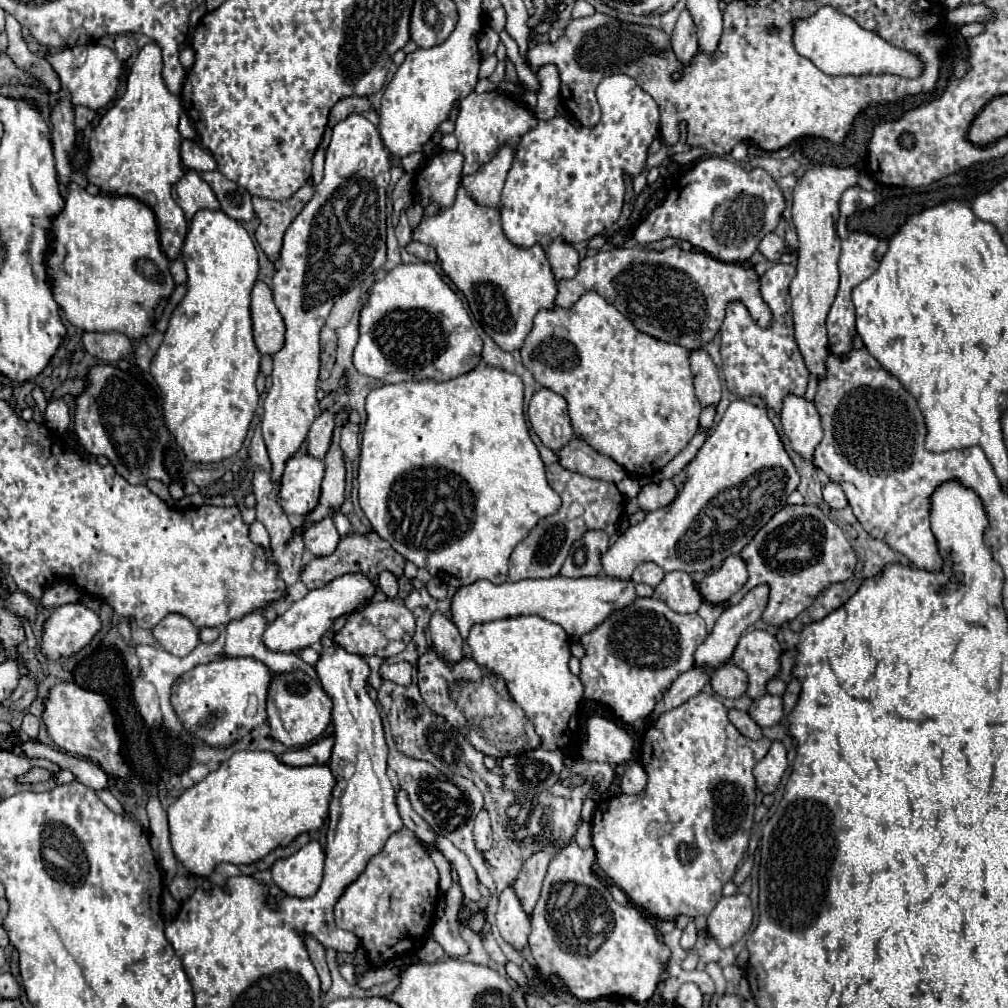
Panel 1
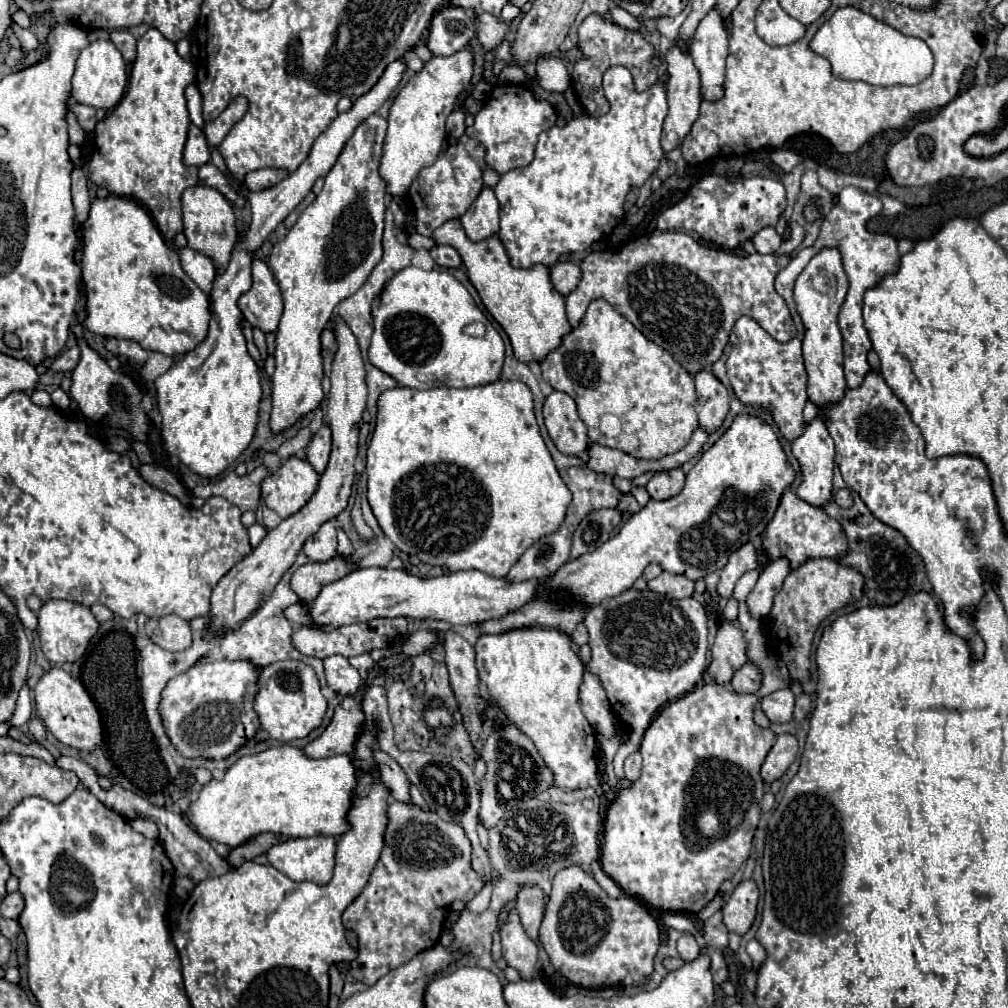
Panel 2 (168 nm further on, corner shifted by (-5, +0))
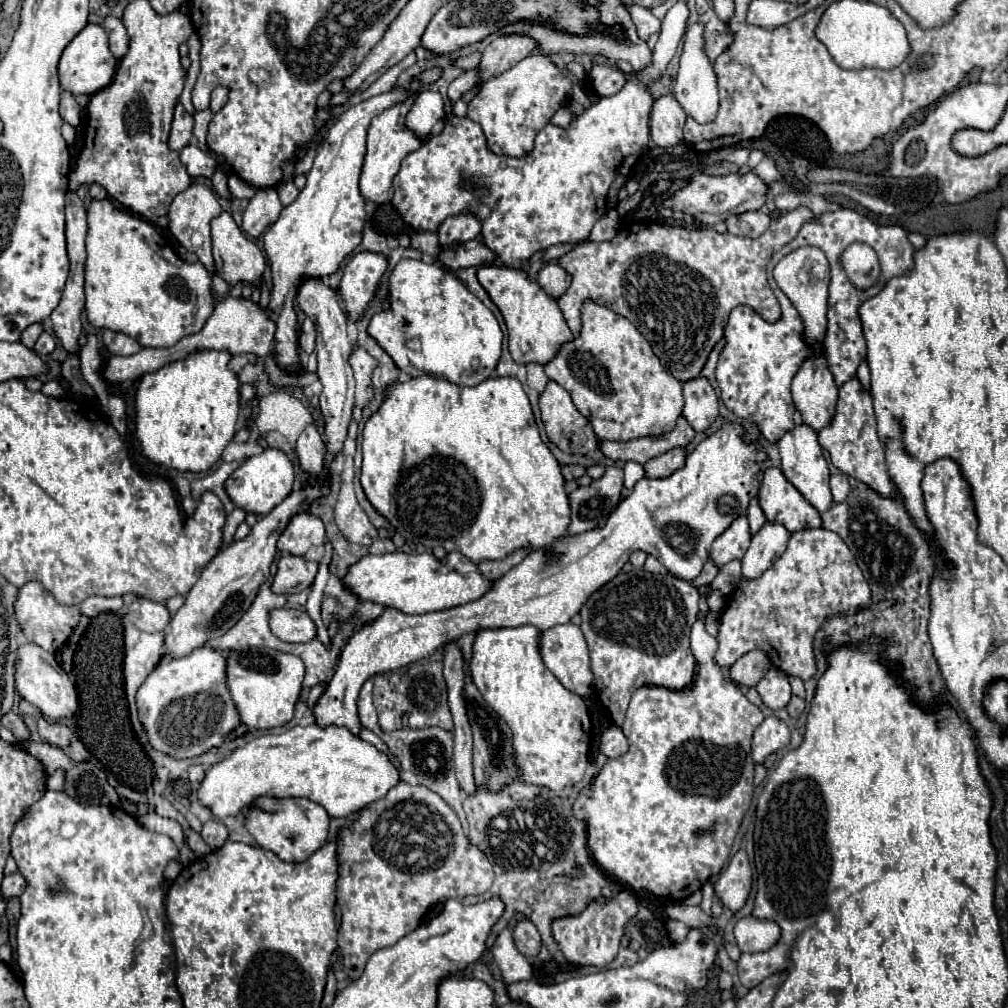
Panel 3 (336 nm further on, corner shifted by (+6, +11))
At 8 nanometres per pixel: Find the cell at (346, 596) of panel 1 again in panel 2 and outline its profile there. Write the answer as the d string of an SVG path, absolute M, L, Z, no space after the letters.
M358 568L348 576L324 586L310 608L310 616L316 624L332 628L394 616L414 620L444 620L452 626L478 624L484 620L502 618L504 614L522 608L530 602L542 582L544 580L526 580L520 584L512 584L504 578L494 578L480 570L464 570L434 578L420 578L408 574L406 570Z

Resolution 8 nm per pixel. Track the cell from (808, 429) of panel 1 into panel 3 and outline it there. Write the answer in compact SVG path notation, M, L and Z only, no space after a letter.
M799 425L791 431L787 431L779 441L779 453L781 453L781 471L787 477L787 481L819 511L823 513L825 509L829 509L829 505L833 505L833 497L829 491L829 467L827 461L823 457L823 449L817 441L817 431L809 425Z

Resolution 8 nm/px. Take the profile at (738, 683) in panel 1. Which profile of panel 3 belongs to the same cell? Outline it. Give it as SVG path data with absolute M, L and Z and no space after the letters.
M749 651L731 665L729 677L737 685L755 687L769 667L771 667L771 661L763 651Z

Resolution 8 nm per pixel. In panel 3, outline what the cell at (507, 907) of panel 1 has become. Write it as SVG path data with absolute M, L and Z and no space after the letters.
M503 929L495 943L493 943L493 959L503 975L505 983L517 983L517 981L527 981L533 977L533 969L529 959L519 953L519 949L515 947L515 939L511 929Z

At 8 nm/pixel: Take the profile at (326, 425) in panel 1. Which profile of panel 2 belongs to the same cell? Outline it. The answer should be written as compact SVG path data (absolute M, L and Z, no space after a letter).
M324 424L316 434L314 438L310 440L310 446L306 448L308 452L308 462L310 466L322 474L326 470L326 464L328 464L328 458L330 458L330 444L332 444L332 438L330 438L330 428Z

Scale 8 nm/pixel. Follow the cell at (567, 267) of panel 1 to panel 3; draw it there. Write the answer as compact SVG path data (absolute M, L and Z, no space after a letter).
M551 261L551 263L547 263L547 265L539 271L537 283L539 283L551 297L557 299L557 297L561 297L561 295L567 291L567 287L569 287L569 283L571 283L571 277L569 277L569 273L567 273L559 263Z

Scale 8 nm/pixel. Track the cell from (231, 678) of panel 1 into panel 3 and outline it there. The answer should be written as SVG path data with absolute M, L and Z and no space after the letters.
M208 644L189 657L164 656L137 691L137 707L151 745L175 759L199 757L211 747L219 747L241 723L227 689L227 657Z

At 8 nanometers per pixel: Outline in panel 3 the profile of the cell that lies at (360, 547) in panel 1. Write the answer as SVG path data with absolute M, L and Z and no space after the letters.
M283 555L279 559L279 569L273 579L273 593L301 593L313 585L313 579L317 575L317 563L307 561L297 555Z

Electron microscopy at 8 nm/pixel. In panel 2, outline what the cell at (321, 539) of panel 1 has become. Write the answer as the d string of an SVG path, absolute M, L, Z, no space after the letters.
M330 520L324 522L320 530L306 540L302 552L314 562L332 560L336 556L336 526Z

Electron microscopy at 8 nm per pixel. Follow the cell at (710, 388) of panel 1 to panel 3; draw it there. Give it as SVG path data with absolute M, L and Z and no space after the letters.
M695 377L683 383L685 409L683 417L695 431L705 431L719 415L719 401L715 389L705 377Z

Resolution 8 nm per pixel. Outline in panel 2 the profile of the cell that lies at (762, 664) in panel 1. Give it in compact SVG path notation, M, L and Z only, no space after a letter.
M760 546L760 554L758 554L758 568L754 568L752 572L746 572L738 582L736 582L736 588L734 588L734 594L732 598L738 600L738 622L740 622L740 628L748 640L748 658L750 662L754 662L762 672L764 672L764 682L762 682L762 688L756 692L756 694L736 694L736 692L726 692L722 686L718 686L718 682L704 682L704 684L698 684L692 692L688 692L686 696L680 696L676 698L674 702L670 702L668 706L664 706L660 710L660 714L652 720L652 724L646 728L644 732L644 738L642 738L642 744L640 744L640 754L642 754L642 774L640 774L640 780L634 780L628 788L622 788L616 792L608 812L606 812L606 820L604 820L604 844L602 844L602 870L614 878L620 888L632 896L642 896L646 902L654 904L656 908L662 908L662 910L690 910L686 914L698 914L720 890L720 884L724 880L730 880L738 870L740 866L746 862L746 858L750 856L750 844L752 844L752 838L754 838L754 832L756 832L756 826L758 826L758 818L760 818L760 800L762 800L762 794L764 794L764 780L760 778L760 766L768 754L768 750L772 748L772 744L776 742L776 734L770 730L770 728L760 728L756 726L754 718L752 718L752 712L754 712L754 704L758 698L764 698L766 694L774 692L774 690L780 690L780 688L786 688L790 686L790 674L788 674L788 668L782 660L778 660L776 656L770 654L768 650L768 640L766 640L766 634L762 630L762 622L752 618L752 614L748 612L748 606L746 606L746 596L750 594L750 590L754 588L756 580L758 580L758 574L762 570L762 566L768 562L768 554L766 550Z

